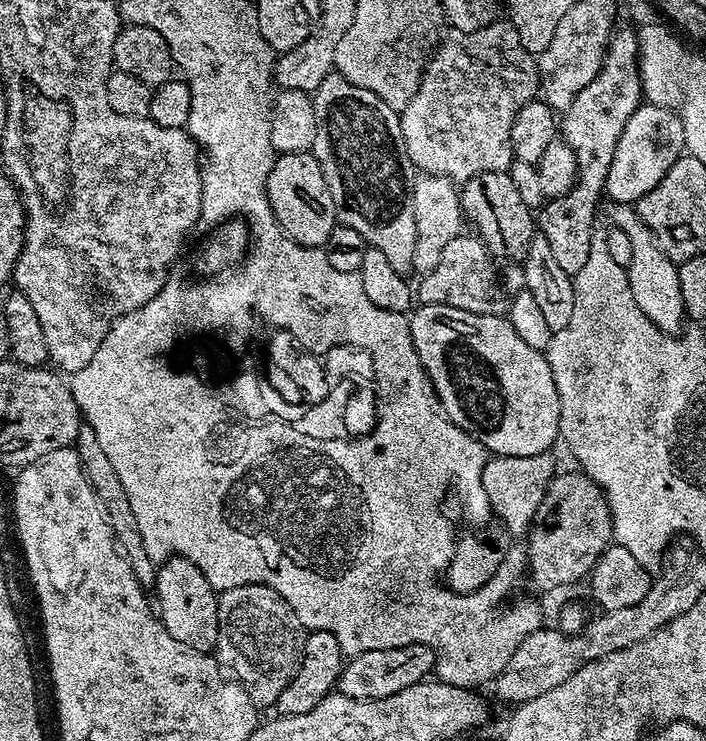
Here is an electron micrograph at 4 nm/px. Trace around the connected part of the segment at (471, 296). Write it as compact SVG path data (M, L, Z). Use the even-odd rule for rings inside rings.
M461 234L442 250L442 256L434 270L422 276L424 282L424 297L428 302L435 301L437 297L443 303L454 306L458 310L466 310L470 314L483 316L503 316L507 313L510 303L509 295L505 292L501 273L496 272L493 257L488 247L475 235Z

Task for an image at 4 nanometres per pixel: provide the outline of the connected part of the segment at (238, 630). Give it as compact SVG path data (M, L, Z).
M247 584L219 593L216 605L218 638L214 655L217 661L246 690L257 710L271 709L278 694L282 694L282 690L290 686L294 674L298 674L306 630L288 603L264 584Z

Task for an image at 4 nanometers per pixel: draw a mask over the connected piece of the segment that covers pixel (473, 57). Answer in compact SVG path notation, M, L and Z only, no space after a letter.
M504 18L493 21L492 24L477 32L468 35L456 34L453 37L453 40L445 39L433 51L428 63L424 65L424 77L420 80L414 98L400 113L400 125L402 126L402 138L404 139L407 159L410 161L411 167L413 164L414 167L420 168L416 170L421 173L430 176L445 176L447 180L453 182L463 182L483 172L508 172L514 159L512 143L510 142L510 130L514 126L514 118L518 114L518 110L522 110L522 106L526 106L531 100L537 99L538 96L540 71L536 69L537 57L531 56L526 50L526 46L522 46L522 38L518 38L518 30L514 30L514 26Z

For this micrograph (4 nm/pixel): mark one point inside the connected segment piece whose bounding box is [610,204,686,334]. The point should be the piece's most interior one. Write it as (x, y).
(653, 279)

